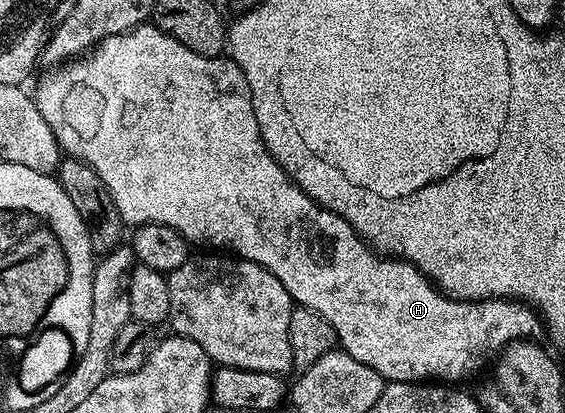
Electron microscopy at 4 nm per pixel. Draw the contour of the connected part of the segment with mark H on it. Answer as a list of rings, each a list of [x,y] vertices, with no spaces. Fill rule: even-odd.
[[[144,25],[142,27],[134,27],[132,31],[126,31],[120,35],[105,37],[96,45],[96,47],[92,47],[91,50],[86,52],[82,57],[76,57],[48,71],[51,72],[49,72],[48,75],[40,81],[39,88],[37,88],[36,91],[33,91],[33,98],[36,106],[40,109],[41,117],[52,127],[52,131],[56,135],[56,139],[62,150],[74,159],[85,161],[92,167],[92,169],[94,169],[97,173],[97,177],[101,177],[101,181],[105,181],[105,185],[109,189],[109,193],[113,197],[113,201],[121,213],[124,224],[138,225],[140,223],[164,223],[165,225],[169,225],[173,229],[180,231],[181,234],[184,235],[184,237],[186,237],[186,239],[188,239],[192,244],[208,243],[208,245],[211,246],[208,248],[211,249],[230,249],[236,256],[238,256],[238,258],[248,259],[257,265],[261,265],[265,269],[269,269],[269,273],[273,273],[273,277],[277,277],[277,281],[281,281],[281,285],[285,285],[285,289],[289,293],[289,297],[292,301],[298,304],[298,306],[313,309],[313,313],[321,313],[321,317],[325,317],[325,321],[329,321],[329,325],[333,325],[333,329],[337,336],[338,346],[342,348],[342,350],[347,351],[349,353],[349,357],[357,357],[357,361],[361,361],[361,365],[369,365],[373,369],[377,369],[377,373],[385,381],[390,381],[392,383],[421,383],[434,379],[439,381],[459,381],[455,379],[463,379],[466,375],[473,374],[475,367],[481,366],[487,358],[490,360],[492,357],[498,356],[499,352],[502,351],[503,348],[508,347],[508,345],[515,342],[516,339],[534,340],[536,338],[535,334],[537,334],[538,331],[540,334],[541,319],[535,308],[529,307],[525,303],[520,303],[517,299],[452,299],[451,296],[446,295],[445,292],[439,290],[439,288],[436,287],[430,279],[425,278],[412,263],[407,263],[403,259],[397,259],[394,257],[384,257],[382,254],[376,253],[369,246],[367,240],[363,239],[356,233],[353,229],[353,225],[349,225],[349,221],[345,221],[340,215],[333,213],[329,209],[320,207],[318,203],[314,203],[314,201],[297,186],[295,181],[287,176],[283,166],[280,165],[279,162],[276,161],[276,159],[269,153],[269,149],[261,137],[261,129],[257,125],[257,113],[253,109],[253,97],[249,93],[249,81],[245,81],[245,73],[243,72],[243,69],[239,68],[231,57],[212,57],[209,55],[202,55],[201,53],[193,53],[193,49],[189,49],[185,45],[181,45],[172,37],[172,35],[165,33],[159,27],[154,25]]]

